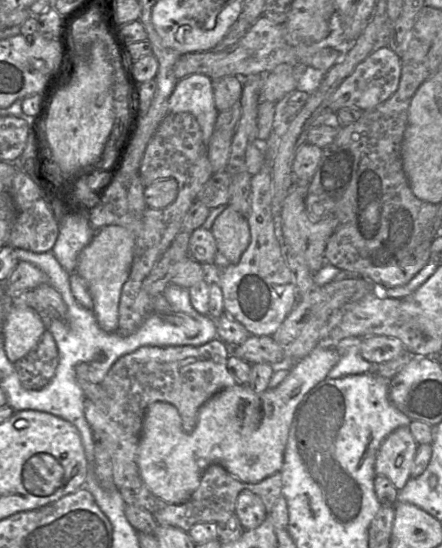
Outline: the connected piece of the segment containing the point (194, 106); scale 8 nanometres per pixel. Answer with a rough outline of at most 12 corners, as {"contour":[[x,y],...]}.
{"contour":[[204,74],[180,79],[168,113],[189,112],[208,143],[219,111],[213,80]]}

